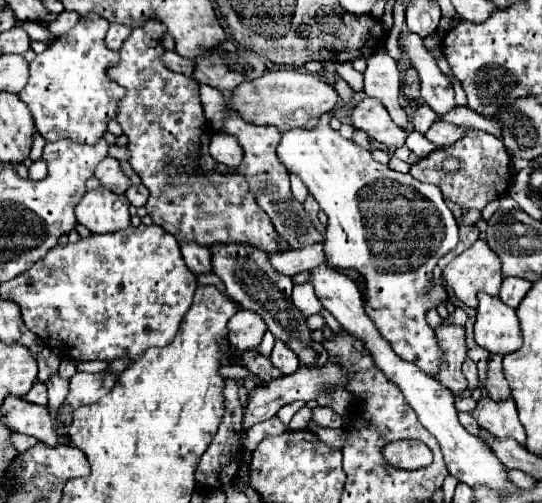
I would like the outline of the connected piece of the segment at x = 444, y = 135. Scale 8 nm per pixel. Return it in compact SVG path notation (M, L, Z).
M437 120L429 128L429 132L425 134L425 138L429 142L433 142L433 144L439 144L439 146L451 146L457 140L461 140L467 130L469 130L467 126L455 126L455 124L449 124L445 120Z

